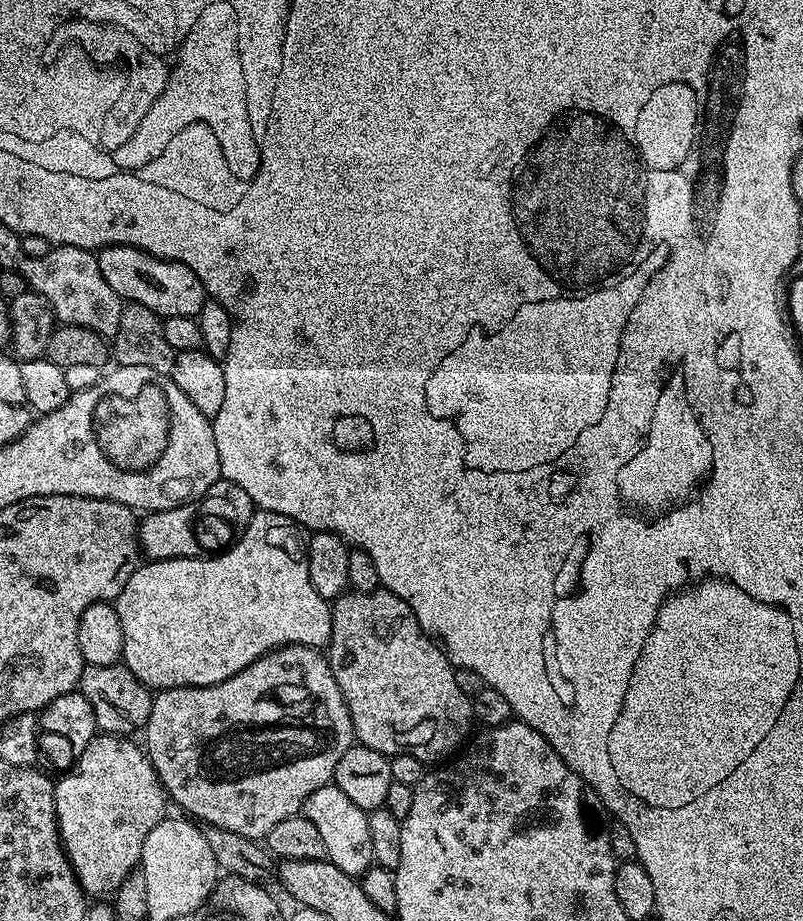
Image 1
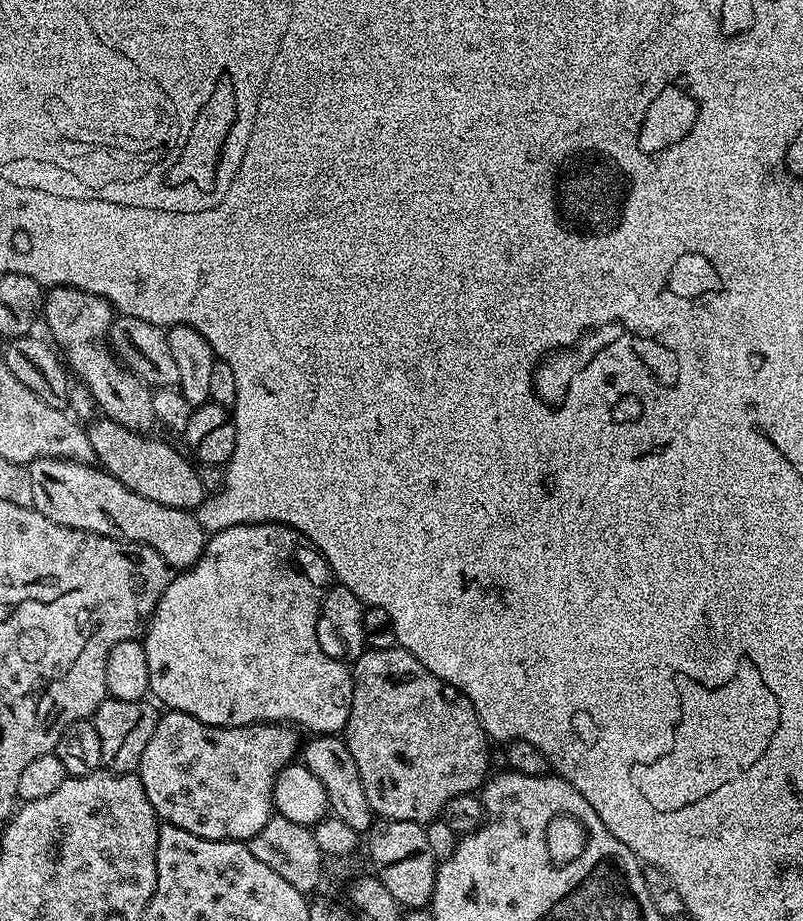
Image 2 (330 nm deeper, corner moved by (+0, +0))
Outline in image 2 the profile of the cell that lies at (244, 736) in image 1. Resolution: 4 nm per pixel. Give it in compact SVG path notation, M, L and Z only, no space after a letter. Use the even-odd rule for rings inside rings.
M165 711L160 717L158 726L154 726L154 735L150 742L146 742L146 750L142 750L142 762L138 769L138 775L142 786L146 790L146 798L150 798L150 806L154 806L157 816L165 824L173 824L198 838L210 838L211 840L238 840L247 842L266 826L266 822L274 814L272 807L272 791L274 782L278 774L286 767L287 764L293 763L297 759L298 749L301 747L302 740L299 740L297 729L287 722L279 724L251 724L250 726L238 726L237 728L219 728L198 722L198 718L190 718L190 714L181 712Z

